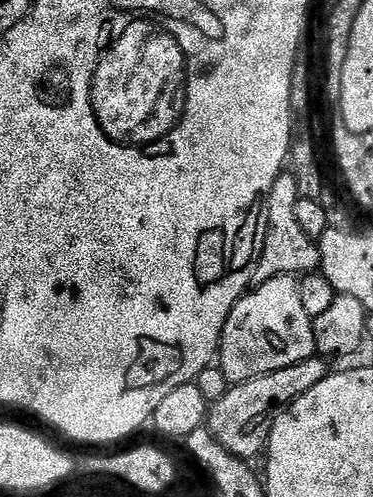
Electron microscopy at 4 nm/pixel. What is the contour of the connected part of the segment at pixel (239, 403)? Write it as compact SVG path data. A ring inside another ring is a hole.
M312 356L301 360L301 364L293 364L289 368L281 368L281 372L269 372L265 376L257 376L248 382L236 382L217 400L209 410L209 425L213 436L233 456L244 460L252 460L264 453L267 437L271 435L271 429L280 413L287 409L292 402L309 388L321 384L329 373L328 359L322 356Z

